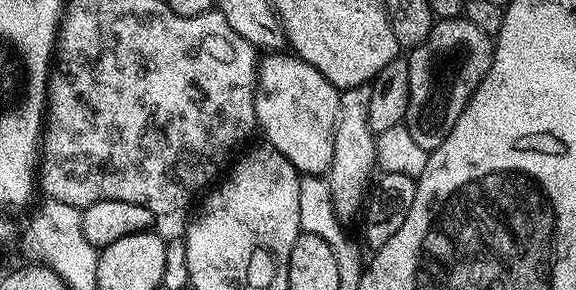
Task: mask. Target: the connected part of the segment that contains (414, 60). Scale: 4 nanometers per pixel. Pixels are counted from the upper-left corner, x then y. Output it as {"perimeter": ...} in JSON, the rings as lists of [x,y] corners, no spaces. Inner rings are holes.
{"perimeter":[[[466,16],[436,20],[429,35],[407,57],[409,107],[405,126],[417,145],[425,150],[445,143],[453,123],[465,111],[469,99],[491,66],[492,38]]]}

